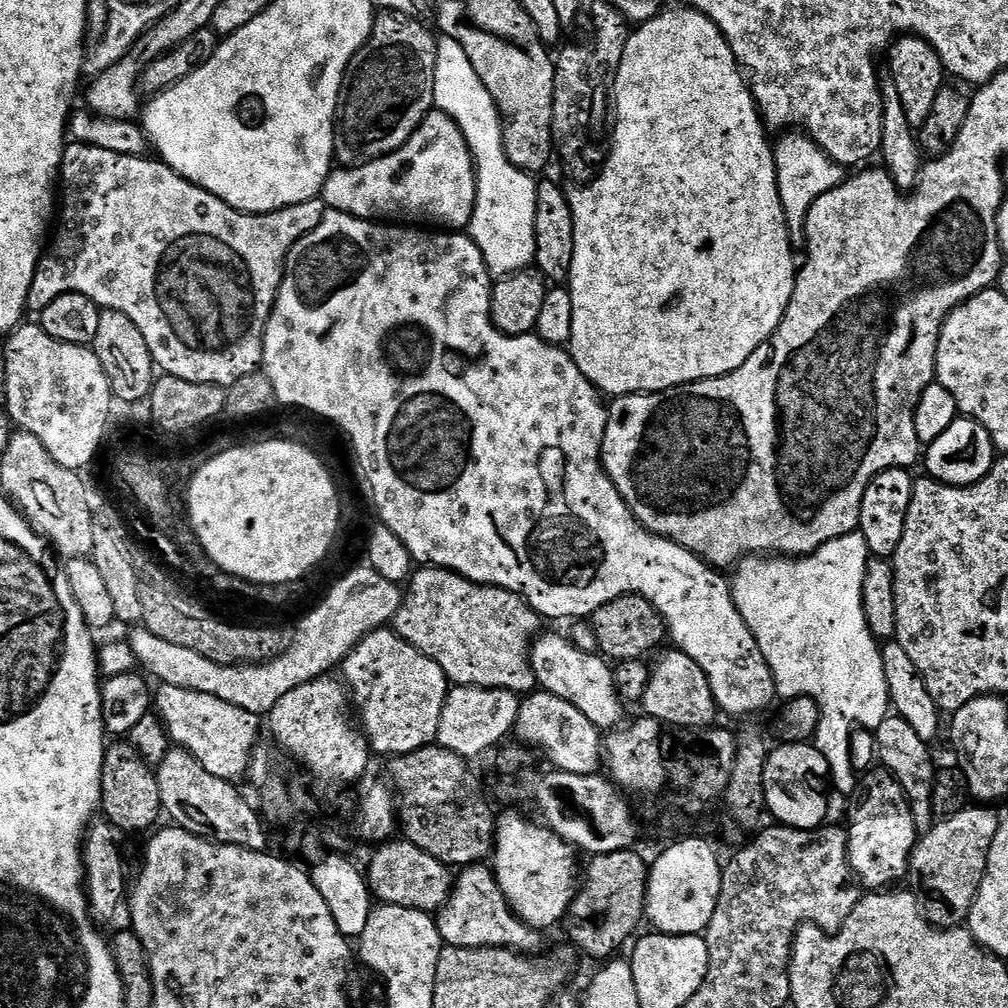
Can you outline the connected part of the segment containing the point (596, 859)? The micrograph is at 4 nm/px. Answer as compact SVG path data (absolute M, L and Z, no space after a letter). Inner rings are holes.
M636 850L593 856L587 862L588 869L583 869L576 897L568 907L566 925L571 947L577 953L585 952L596 962L604 962L615 957L619 953L616 951L637 935L636 927L640 919L645 919L650 864Z

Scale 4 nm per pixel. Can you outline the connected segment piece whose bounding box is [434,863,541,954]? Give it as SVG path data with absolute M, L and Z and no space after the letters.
M487 863L469 864L455 877L450 898L434 916L441 941L450 948L510 948L525 954L541 951L541 933L520 920L502 894Z

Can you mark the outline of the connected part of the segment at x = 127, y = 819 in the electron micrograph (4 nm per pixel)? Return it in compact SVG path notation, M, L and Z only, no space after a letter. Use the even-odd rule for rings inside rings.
M112 742L105 747L100 802L107 822L121 833L157 827L156 819L162 816L162 794L158 794L156 774L153 765L147 764L130 742Z

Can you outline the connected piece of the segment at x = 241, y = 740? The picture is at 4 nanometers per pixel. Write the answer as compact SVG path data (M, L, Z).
M169 684L155 693L154 712L163 721L171 743L194 754L214 778L240 782L243 776L245 779L249 775L252 757L258 748L256 743L260 740L260 728L262 732L261 717L250 710L242 710L242 706L230 706L230 702L214 698L214 694L182 690L182 686Z

